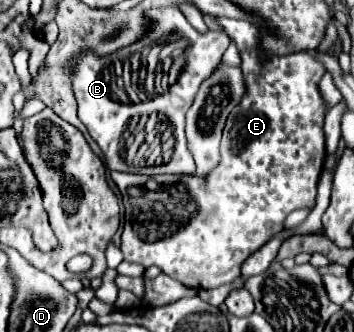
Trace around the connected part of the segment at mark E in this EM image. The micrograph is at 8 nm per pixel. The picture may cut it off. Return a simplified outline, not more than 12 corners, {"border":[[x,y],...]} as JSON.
{"border":[[247,21],[245,95],[221,163],[111,173],[125,261],[191,289],[313,207],[325,69],[267,55]]}

